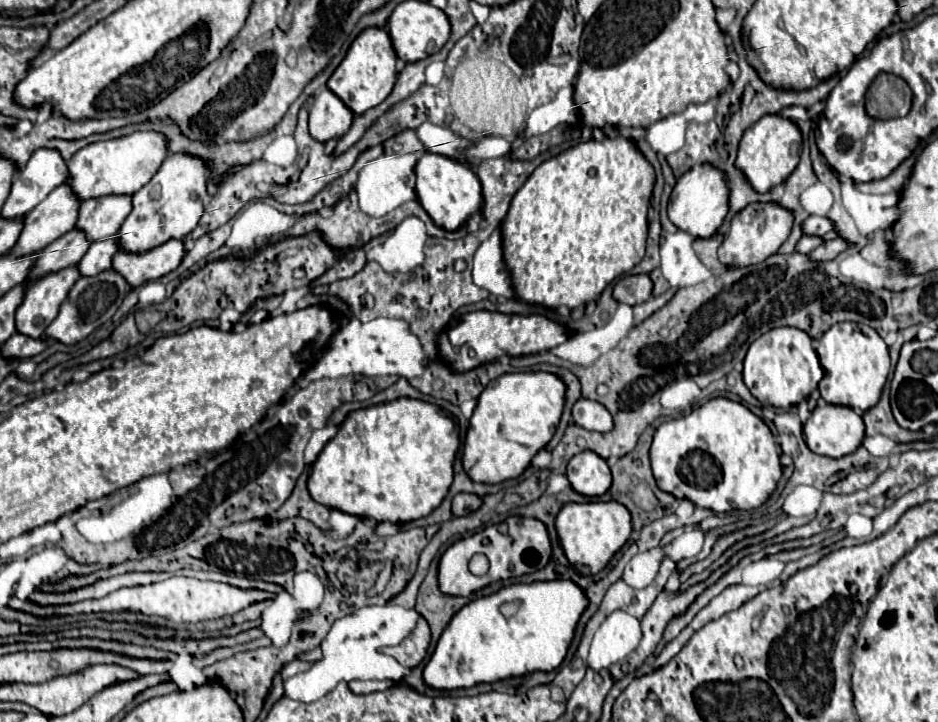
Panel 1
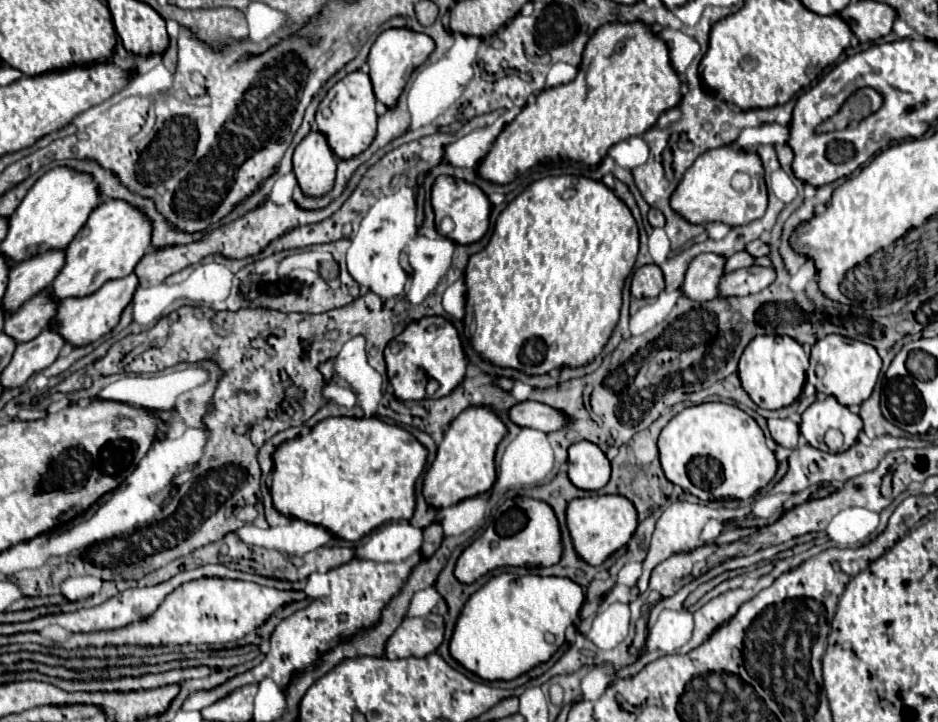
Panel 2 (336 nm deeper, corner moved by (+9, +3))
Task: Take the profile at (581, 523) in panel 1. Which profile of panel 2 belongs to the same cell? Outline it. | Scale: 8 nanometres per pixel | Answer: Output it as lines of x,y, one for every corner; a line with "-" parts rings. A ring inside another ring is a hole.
618,494
576,498
566,510
566,524
574,542
576,554
590,566
600,566
612,552
622,548
638,526
638,516
634,504

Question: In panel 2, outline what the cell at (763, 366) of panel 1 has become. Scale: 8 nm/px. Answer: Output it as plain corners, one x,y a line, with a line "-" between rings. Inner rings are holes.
764,334
758,336
746,346
740,358
740,382
748,396
766,410
778,410
790,406
796,400
806,380
806,371
809,368
809,356
804,348
794,342
794,338
778,336
778,334

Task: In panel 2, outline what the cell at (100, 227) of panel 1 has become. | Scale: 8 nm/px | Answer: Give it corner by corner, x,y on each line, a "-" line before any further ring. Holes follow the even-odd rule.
50,250
50,254
38,254
38,258
28,258
18,266
10,268
10,282
2,298
6,316
18,310
28,298
44,290
54,282
54,274
62,270
62,250

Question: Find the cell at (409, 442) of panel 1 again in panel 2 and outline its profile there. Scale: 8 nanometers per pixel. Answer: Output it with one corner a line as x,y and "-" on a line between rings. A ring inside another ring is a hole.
332,416
318,422
306,436
294,438
278,446
274,452
272,500
280,514
324,526
334,536
358,542
372,530
390,520
410,520
416,510
416,480
426,466
428,450
408,430
386,424
380,418
348,418

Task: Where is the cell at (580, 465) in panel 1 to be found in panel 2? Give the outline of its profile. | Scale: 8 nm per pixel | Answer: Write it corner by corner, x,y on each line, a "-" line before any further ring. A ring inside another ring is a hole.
576,442
568,448
568,478
582,490
600,490
610,480
610,462
592,442

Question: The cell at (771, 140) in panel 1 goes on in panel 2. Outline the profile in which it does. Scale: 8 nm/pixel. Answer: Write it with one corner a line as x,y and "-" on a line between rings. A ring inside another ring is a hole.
720,146
698,156
698,160
688,168
676,192
672,194
670,204
676,212
680,212
692,224
706,224
706,222
718,220
718,222
726,222
732,226
742,226
760,218
766,212
768,196
760,188
760,178
764,178
764,166
758,154
746,152
734,146
-
736,172
746,172
752,178
752,186
744,194
734,190
730,184

